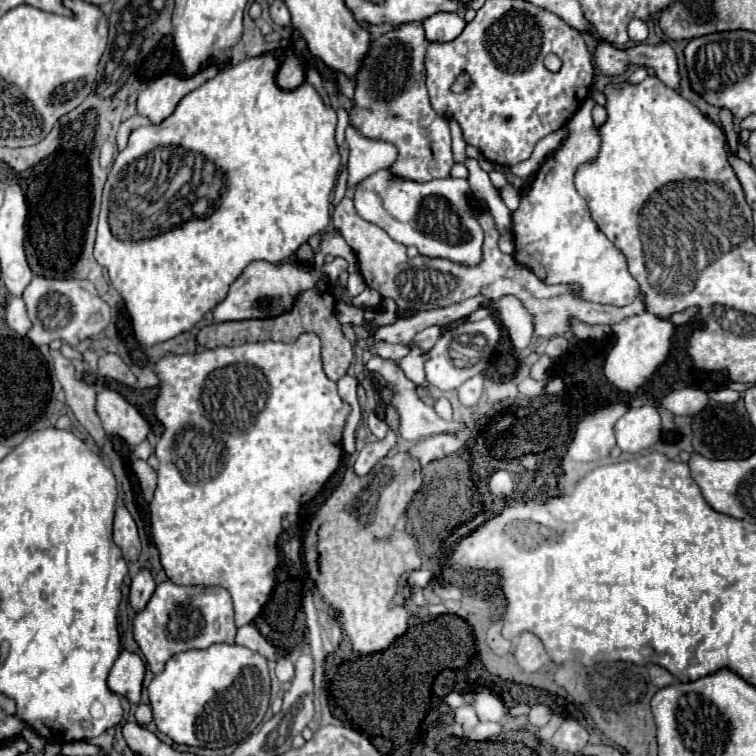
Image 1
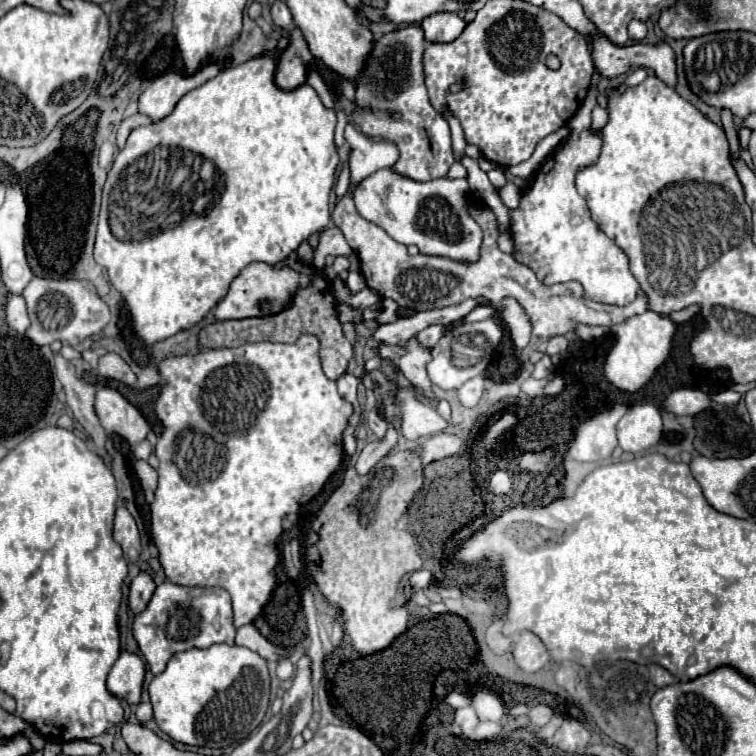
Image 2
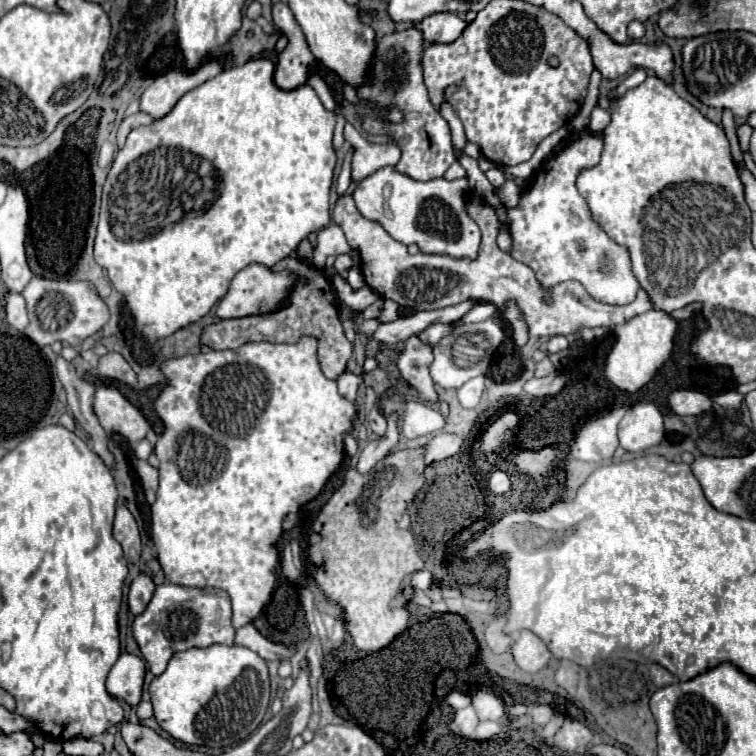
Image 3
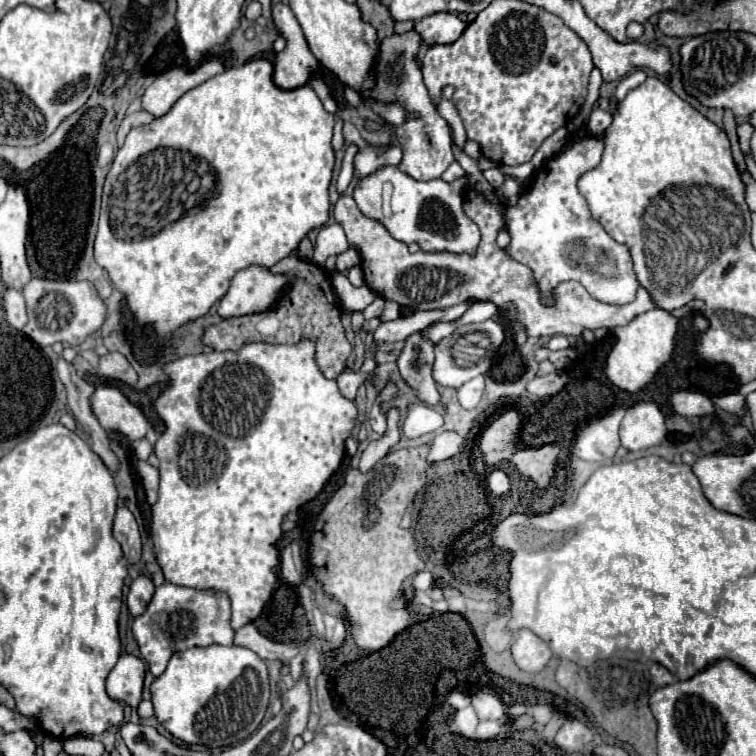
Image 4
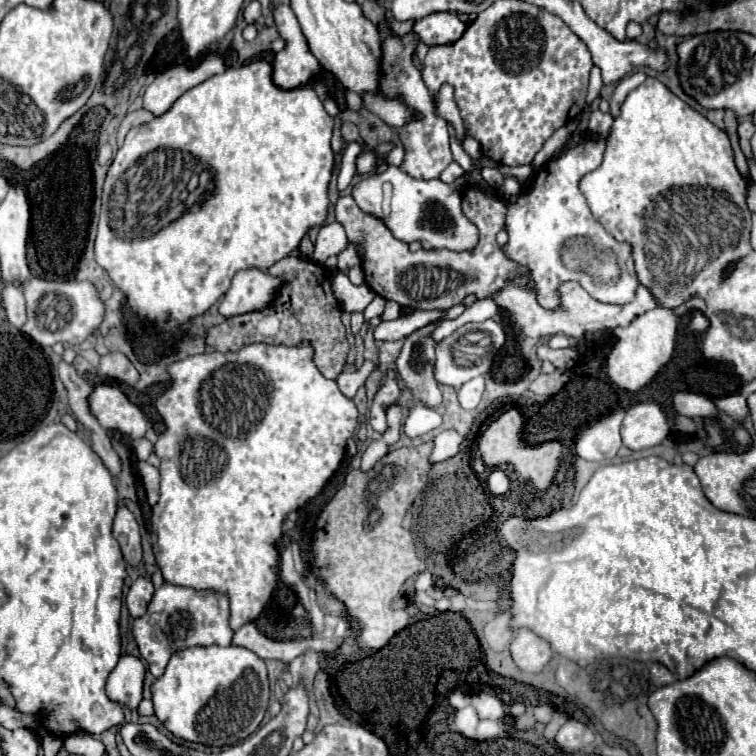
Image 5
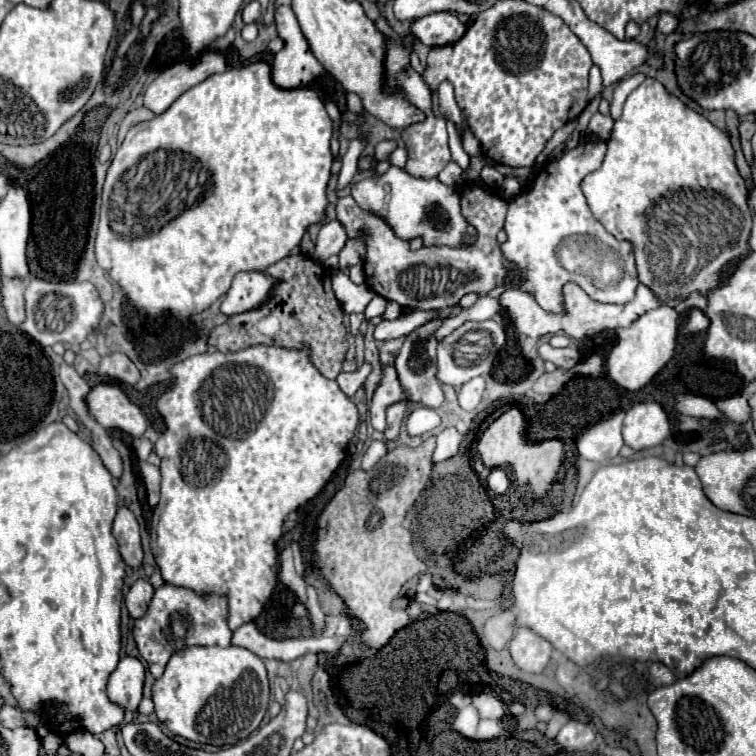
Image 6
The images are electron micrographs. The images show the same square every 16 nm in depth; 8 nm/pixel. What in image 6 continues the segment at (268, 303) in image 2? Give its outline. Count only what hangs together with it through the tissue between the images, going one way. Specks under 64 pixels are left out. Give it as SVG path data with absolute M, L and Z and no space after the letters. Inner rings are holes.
M240 272L234 278L232 288L228 290L228 296L222 302L220 310L228 316L252 310L268 298L270 288L272 288L272 280L268 280L264 272Z

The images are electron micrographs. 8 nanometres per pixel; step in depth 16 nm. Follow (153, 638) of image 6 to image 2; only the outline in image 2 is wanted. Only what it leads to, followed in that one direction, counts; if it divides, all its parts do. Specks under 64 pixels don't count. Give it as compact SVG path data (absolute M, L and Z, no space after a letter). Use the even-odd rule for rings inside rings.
M162 582L150 604L136 616L136 642L152 674L160 674L174 652L190 648L208 648L212 644L234 644L236 628L232 626L232 604L222 588L188 588Z

